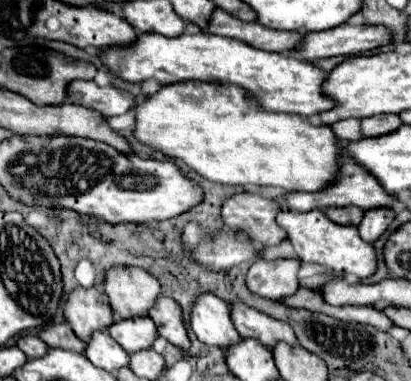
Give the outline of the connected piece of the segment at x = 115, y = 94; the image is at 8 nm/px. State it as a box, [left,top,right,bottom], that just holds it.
[68,80,136,118]

